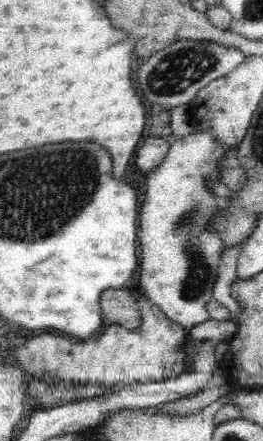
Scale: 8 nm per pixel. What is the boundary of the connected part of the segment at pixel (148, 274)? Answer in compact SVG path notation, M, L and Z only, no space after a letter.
M195 129L191 133L170 141L165 159L159 166L147 175L147 191L145 201L141 207L141 215L138 215L139 243L141 258L140 284L143 287L144 295L160 311L163 311L172 322L184 327L186 342L192 341L190 331L199 323L206 322L209 313L207 303L213 299L213 285L217 279L217 269L223 243L219 235L211 234L208 231L208 220L219 212L218 203L210 187L210 182L221 183L221 171L225 169L224 163L231 157L237 157L238 146L234 146L228 153L228 148L223 143L216 141L207 129Z

